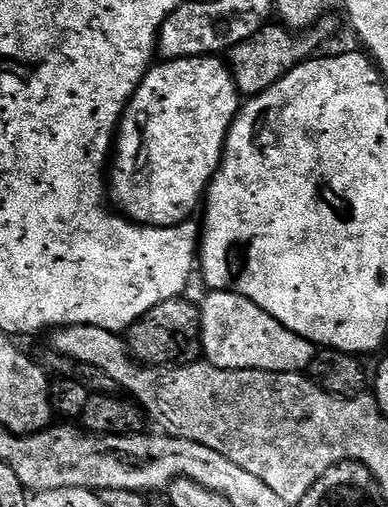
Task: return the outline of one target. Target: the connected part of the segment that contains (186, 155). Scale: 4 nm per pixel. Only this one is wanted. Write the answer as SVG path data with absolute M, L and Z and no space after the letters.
M221 56L181 57L158 64L146 72L146 78L126 104L122 122L118 124L112 164L108 169L108 197L136 225L172 227L183 225L195 216L197 209L199 212L226 150L230 124L240 108L240 94L229 64Z

